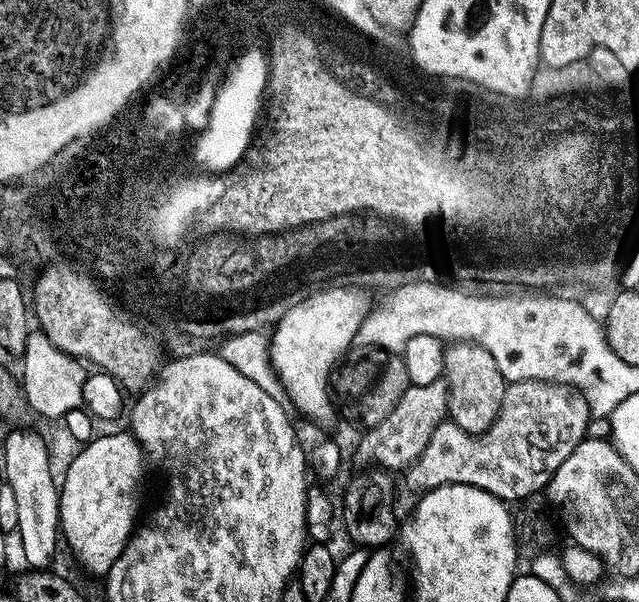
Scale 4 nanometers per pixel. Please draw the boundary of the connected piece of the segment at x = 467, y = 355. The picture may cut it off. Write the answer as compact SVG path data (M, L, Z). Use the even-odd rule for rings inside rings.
M467 342L449 343L444 349L444 371L448 387L447 415L455 424L462 426L462 430L474 433L485 432L494 422L494 418L498 418L498 410L502 406L506 387L504 376L498 370L498 362L490 358L490 350L482 350L482 346Z

